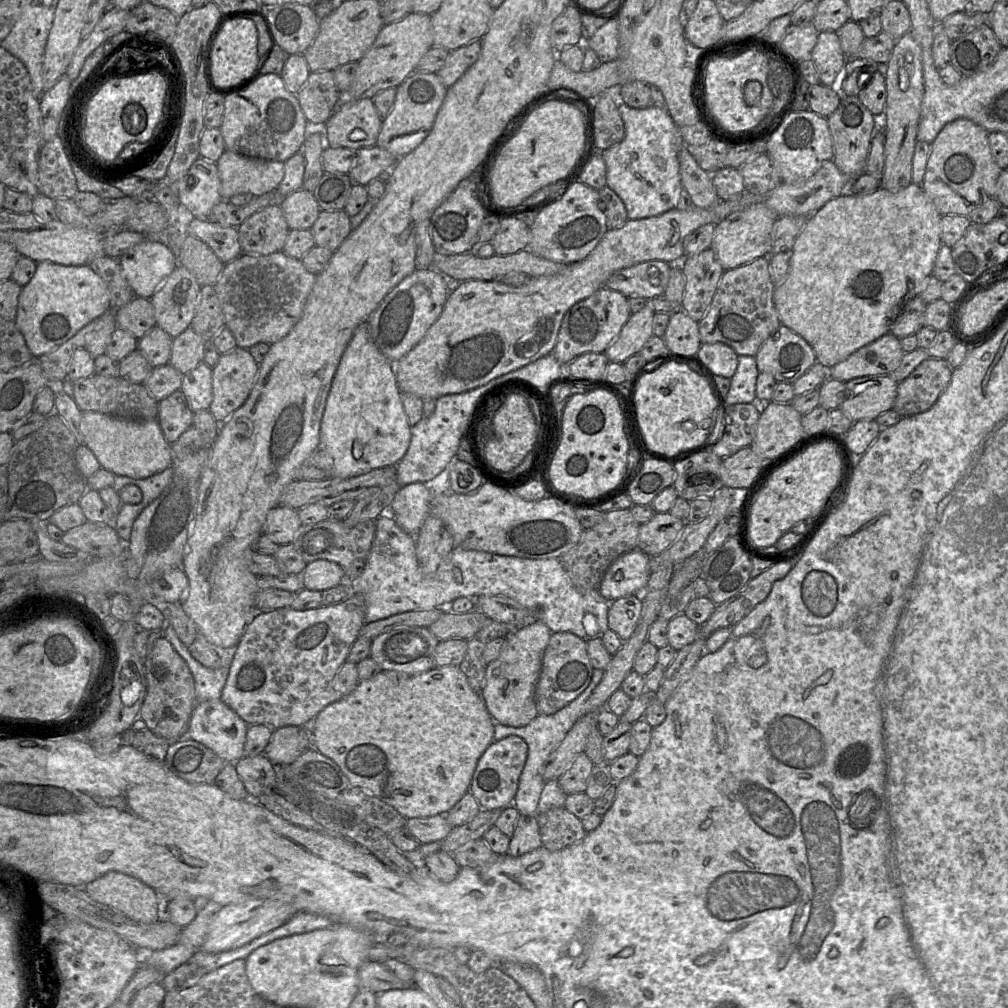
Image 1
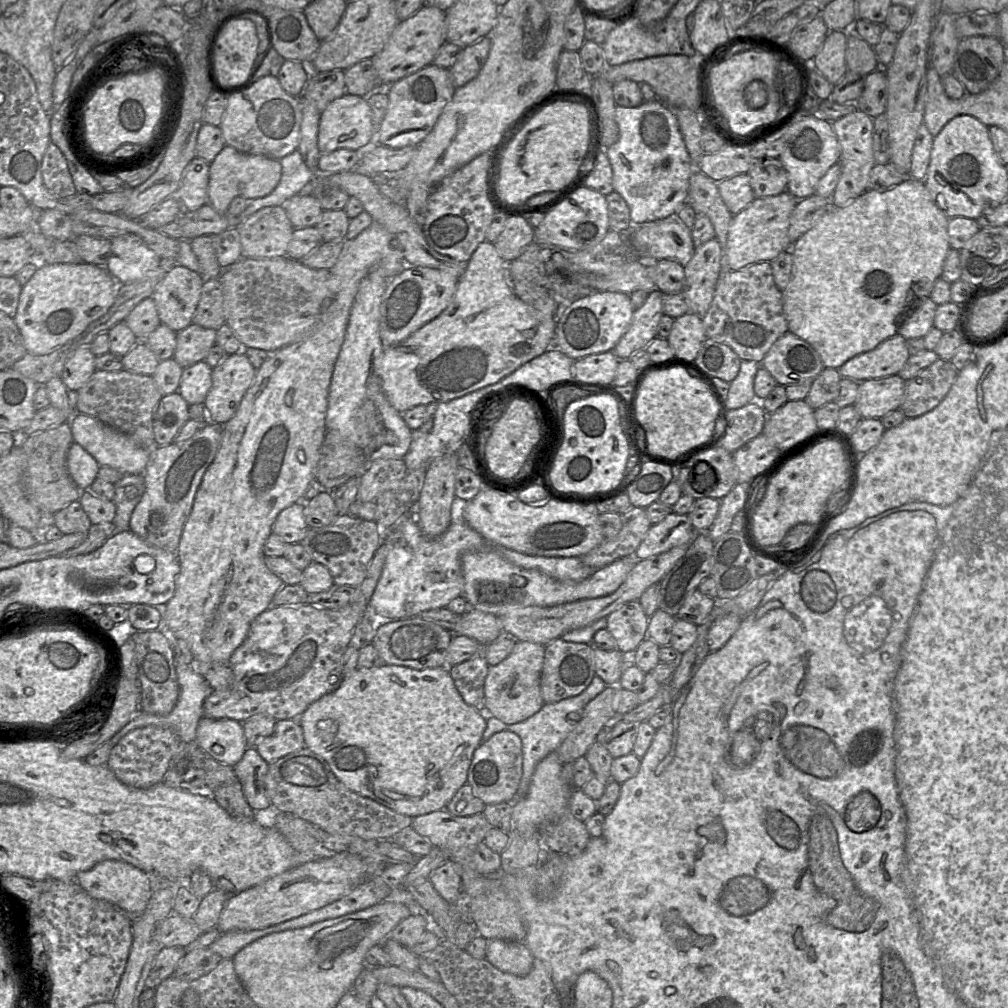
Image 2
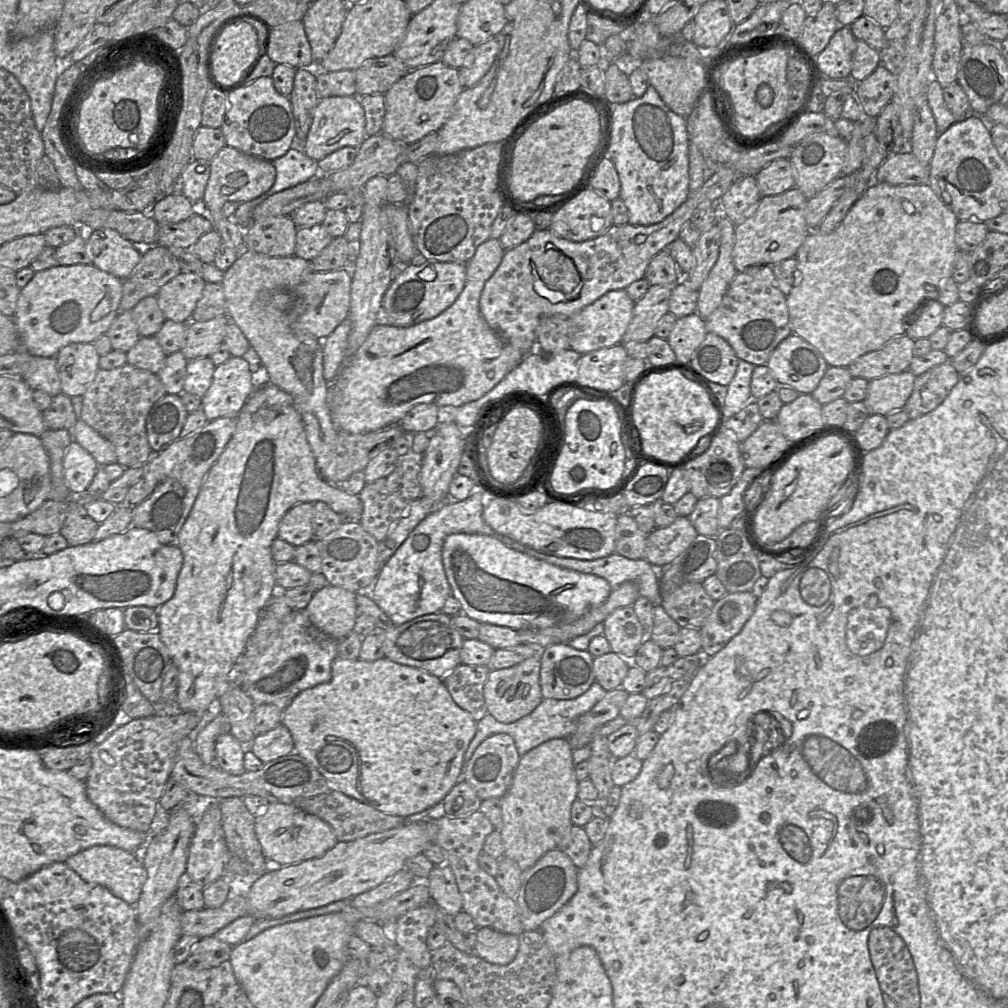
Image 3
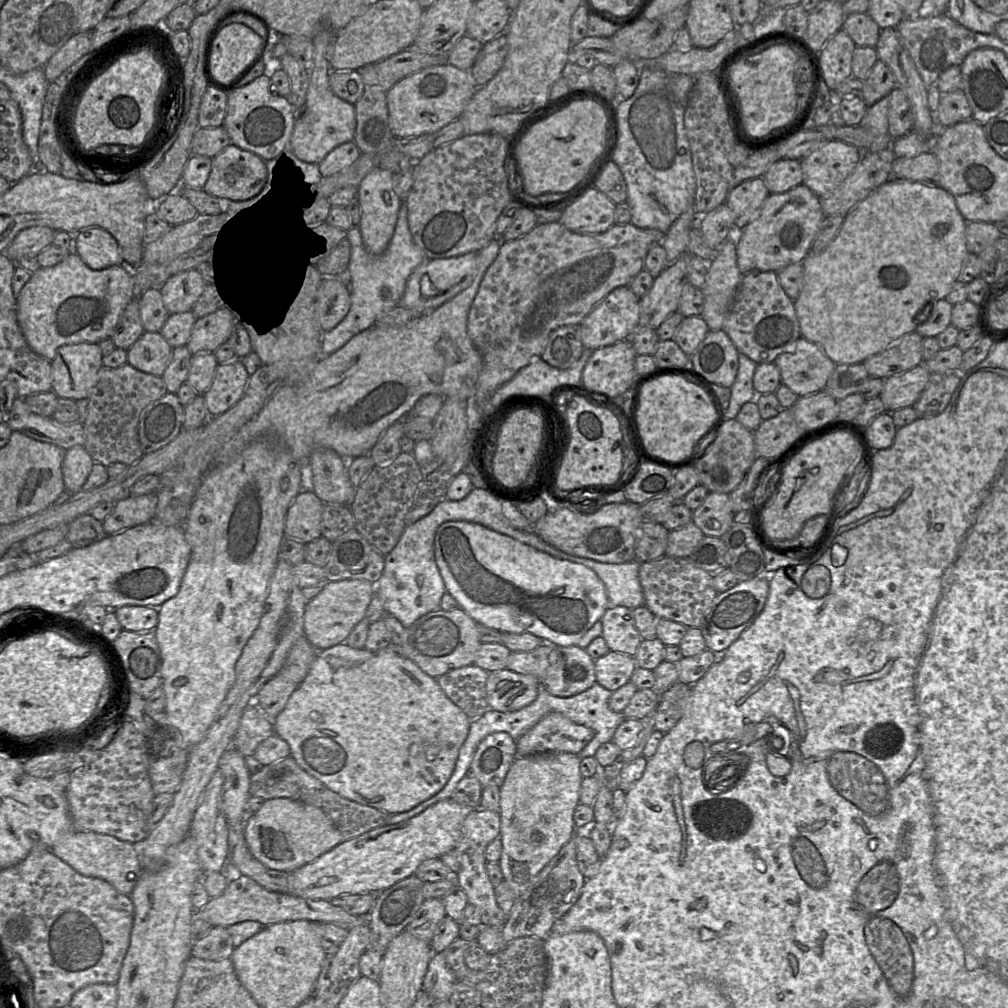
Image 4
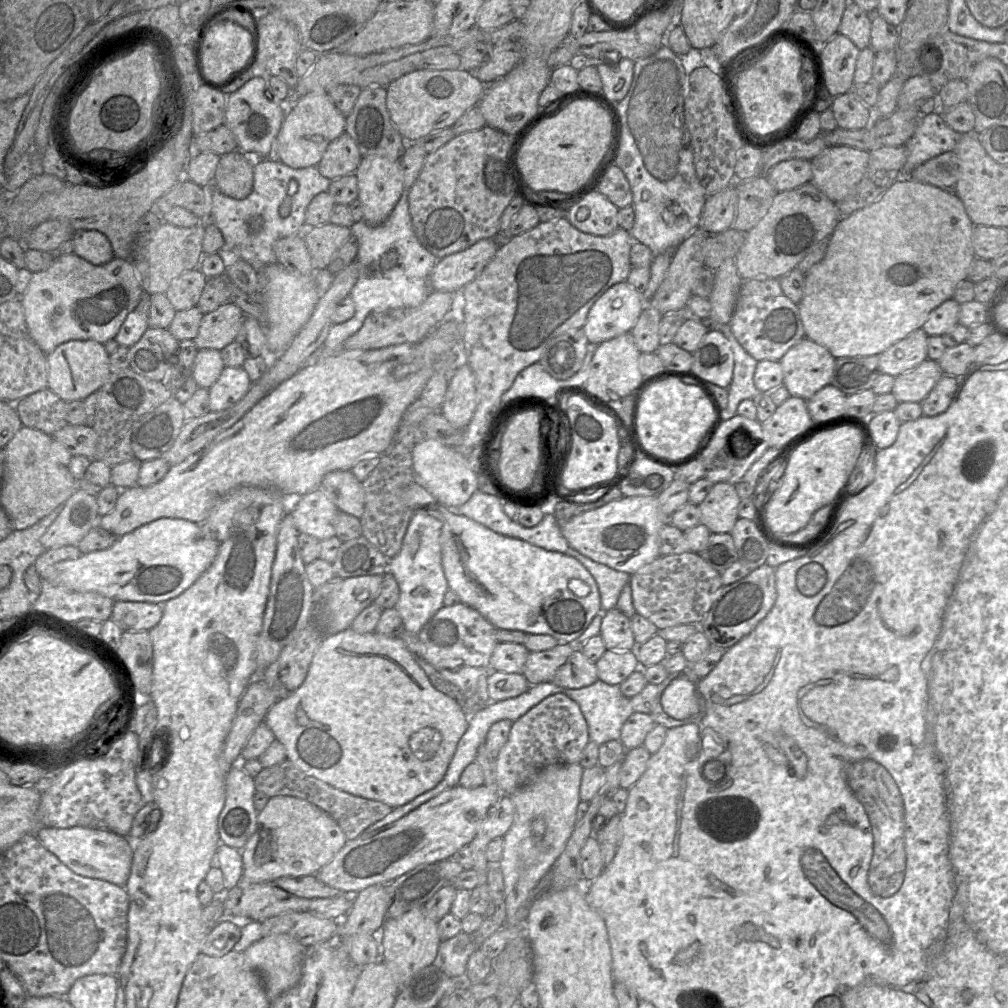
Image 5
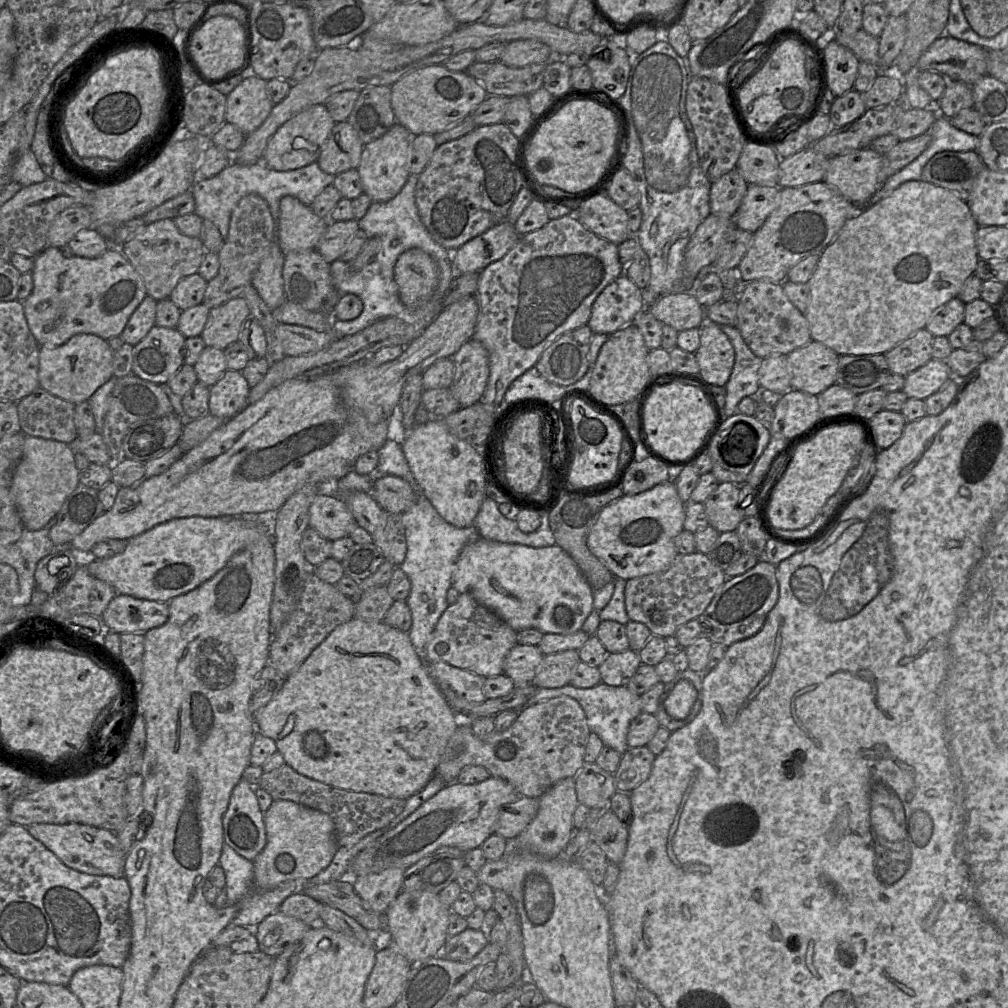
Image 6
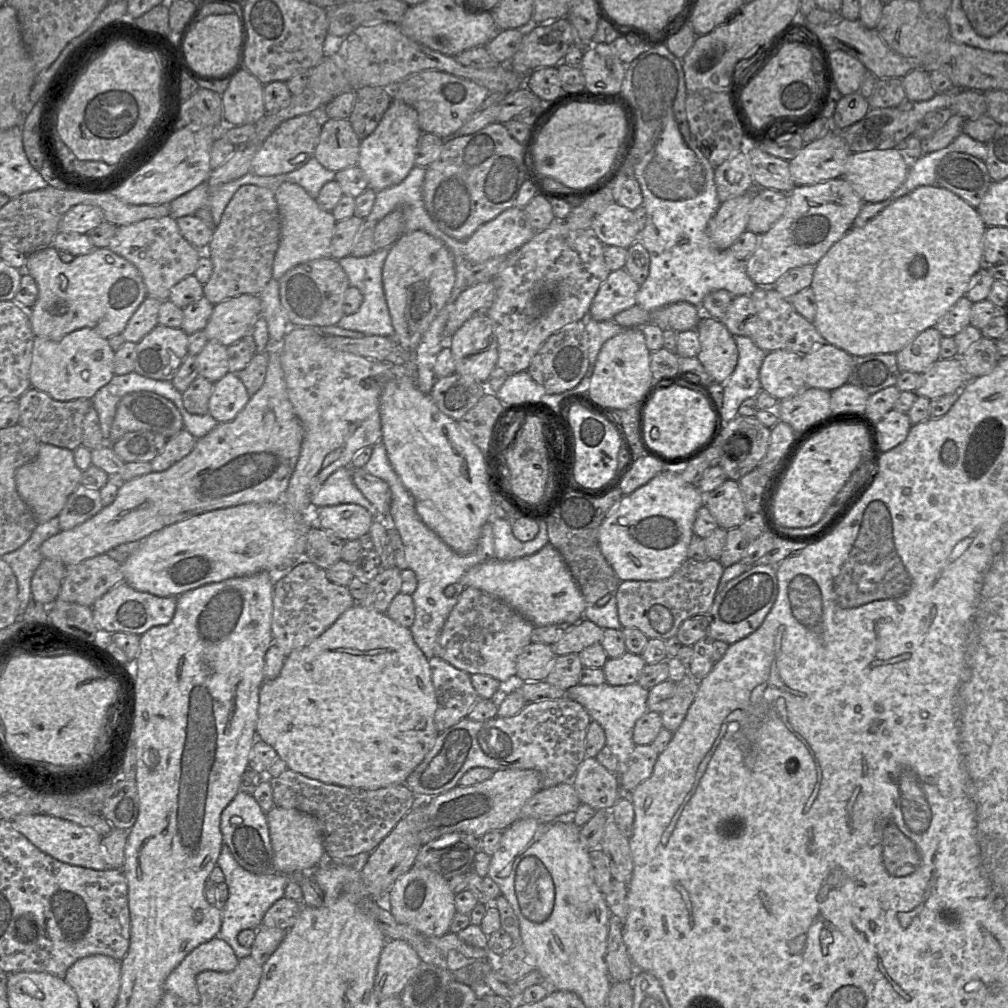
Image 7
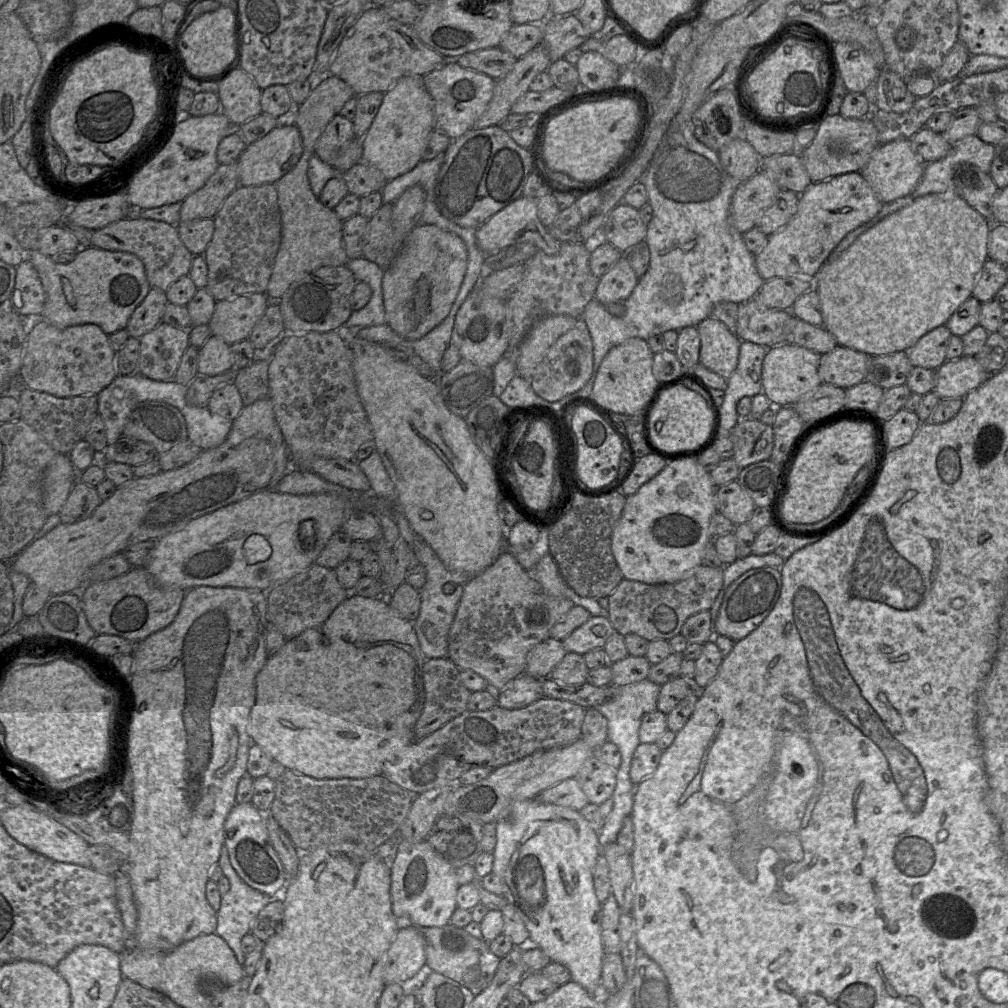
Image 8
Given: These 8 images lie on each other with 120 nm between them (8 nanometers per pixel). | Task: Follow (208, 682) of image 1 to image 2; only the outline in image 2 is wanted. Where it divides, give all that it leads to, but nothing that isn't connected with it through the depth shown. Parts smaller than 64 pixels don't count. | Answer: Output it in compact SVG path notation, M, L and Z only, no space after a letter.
M176 664L176 673L179 684L179 696L172 711L167 715L154 715L144 711L137 711L130 721L110 739L112 745L117 744L130 731L149 725L171 728L178 734L181 741L186 743L195 742L197 725L203 717L203 703L213 689L195 666Z

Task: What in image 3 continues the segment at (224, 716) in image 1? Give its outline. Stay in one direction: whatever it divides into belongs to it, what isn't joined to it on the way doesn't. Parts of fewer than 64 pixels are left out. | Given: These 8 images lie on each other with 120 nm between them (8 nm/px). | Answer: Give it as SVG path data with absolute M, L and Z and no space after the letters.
M230 732L222 733L215 742L215 765L231 775L240 775L244 770L246 746Z

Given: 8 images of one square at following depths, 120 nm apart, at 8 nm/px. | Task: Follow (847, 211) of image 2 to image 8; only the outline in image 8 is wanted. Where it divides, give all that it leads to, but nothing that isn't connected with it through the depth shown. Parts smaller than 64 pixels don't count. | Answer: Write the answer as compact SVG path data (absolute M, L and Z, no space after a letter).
M928 194L916 198L910 205L887 216L868 231L859 236L851 246L842 252L834 261L823 264L814 279L823 317L823 326L836 339L838 345L864 352L869 356L887 355L905 351L931 330L945 325L955 310L972 296L975 283L988 258L988 235L992 222L984 218L960 196Z

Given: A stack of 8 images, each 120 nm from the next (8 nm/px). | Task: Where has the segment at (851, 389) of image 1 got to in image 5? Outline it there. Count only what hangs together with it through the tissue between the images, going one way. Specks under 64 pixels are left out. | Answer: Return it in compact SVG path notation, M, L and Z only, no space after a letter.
M926 359L914 369L895 378L892 394L898 403L921 403L942 375L938 361Z

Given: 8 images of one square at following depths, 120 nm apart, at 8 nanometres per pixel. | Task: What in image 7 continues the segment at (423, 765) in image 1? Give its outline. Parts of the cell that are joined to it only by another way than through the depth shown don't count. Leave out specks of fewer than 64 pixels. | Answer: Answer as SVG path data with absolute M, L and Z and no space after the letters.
M354 603L319 637L303 648L290 653L285 658L278 677L266 680L262 684L259 692L257 737L276 750L278 757L286 762L288 769L324 783L366 790L405 784L408 776L432 749L439 734L434 723L437 700L428 660L414 642L409 628L398 624L386 613Z

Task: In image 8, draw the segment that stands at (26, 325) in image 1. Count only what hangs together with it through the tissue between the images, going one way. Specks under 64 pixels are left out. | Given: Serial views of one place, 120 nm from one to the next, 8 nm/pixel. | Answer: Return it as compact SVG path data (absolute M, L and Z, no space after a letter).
M81 247L69 263L56 263L39 251L26 251L45 291L41 318L57 328L95 324L111 335L125 329L136 307L150 290L142 261L134 254Z

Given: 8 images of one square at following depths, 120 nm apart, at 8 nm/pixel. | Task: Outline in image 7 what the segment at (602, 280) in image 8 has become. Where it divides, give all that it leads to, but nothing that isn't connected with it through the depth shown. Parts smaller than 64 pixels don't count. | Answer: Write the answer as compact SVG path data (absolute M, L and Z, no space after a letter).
M625 268L611 271L596 292L588 317L597 321L613 320L616 314L636 305L639 287Z

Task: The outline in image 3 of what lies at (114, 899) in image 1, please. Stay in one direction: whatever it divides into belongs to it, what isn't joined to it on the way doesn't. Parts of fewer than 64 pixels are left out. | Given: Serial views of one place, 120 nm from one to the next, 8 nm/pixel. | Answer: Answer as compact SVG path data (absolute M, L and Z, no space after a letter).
M96 845L82 850L70 856L65 864L85 882L107 888L114 896L132 906L138 902L147 879L147 873L140 855L108 845Z

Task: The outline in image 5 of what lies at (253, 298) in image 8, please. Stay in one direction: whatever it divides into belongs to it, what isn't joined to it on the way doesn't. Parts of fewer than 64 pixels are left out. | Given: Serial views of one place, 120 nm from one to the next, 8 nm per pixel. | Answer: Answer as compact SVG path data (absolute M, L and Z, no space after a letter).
M226 302L203 315L198 333L193 339L198 350L221 351L236 339L244 313L233 302Z

